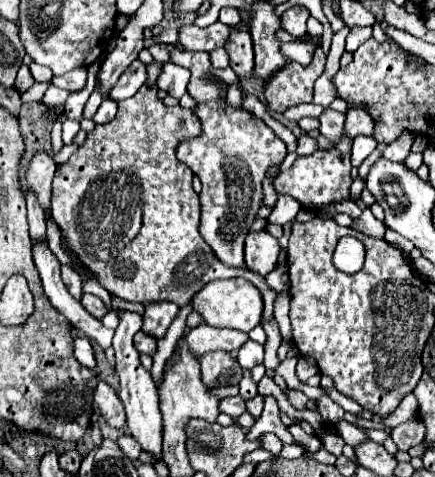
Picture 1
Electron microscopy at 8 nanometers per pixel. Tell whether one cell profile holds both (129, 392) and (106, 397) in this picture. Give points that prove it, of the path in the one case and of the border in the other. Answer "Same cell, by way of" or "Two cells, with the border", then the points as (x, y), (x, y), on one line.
Two cells, with the border (117, 391), (118, 396), (120, 397), (120, 400), (122, 401), (122, 404), (125, 408), (127, 420), (126, 431)

